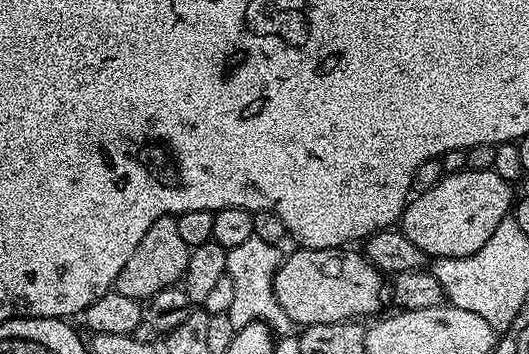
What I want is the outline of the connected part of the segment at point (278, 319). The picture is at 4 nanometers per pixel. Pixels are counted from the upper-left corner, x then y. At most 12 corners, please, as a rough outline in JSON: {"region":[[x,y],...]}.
{"region":[[254,236],[228,250],[236,330],[261,321],[289,336],[292,321],[273,291],[284,258]]}

